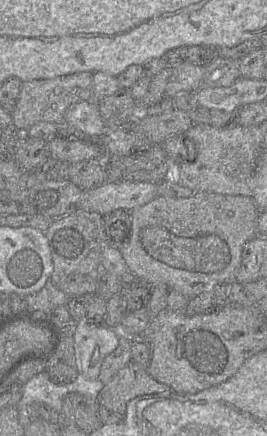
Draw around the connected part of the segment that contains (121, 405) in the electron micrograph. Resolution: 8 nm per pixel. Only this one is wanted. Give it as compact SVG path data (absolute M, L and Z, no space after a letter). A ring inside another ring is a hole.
M130 362L110 382L104 385L98 396L100 407L125 415L128 403L141 395L171 391L167 385L156 381L147 368Z

